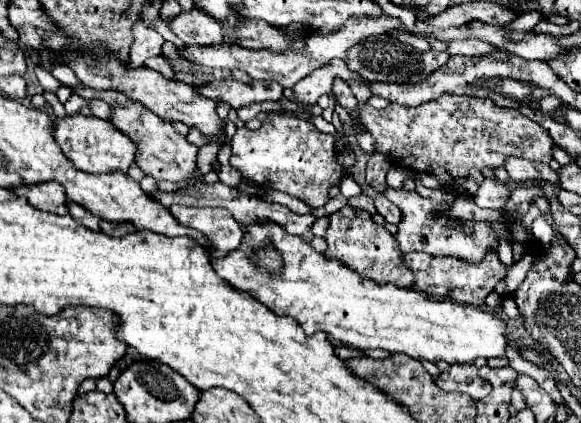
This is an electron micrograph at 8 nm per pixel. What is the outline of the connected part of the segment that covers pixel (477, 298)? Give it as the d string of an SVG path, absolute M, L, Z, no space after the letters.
M491 251L479 265L463 265L463 261L455 261L455 257L427 257L425 253L407 253L405 261L407 267L415 273L415 287L421 293L431 299L449 299L461 305L483 305L485 297L507 273L507 267L501 265L495 251Z

